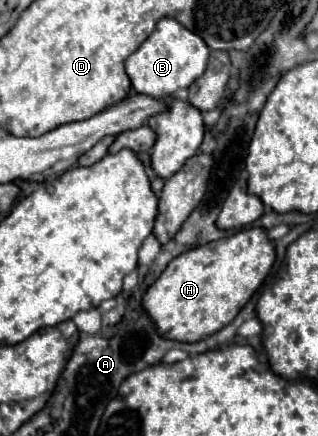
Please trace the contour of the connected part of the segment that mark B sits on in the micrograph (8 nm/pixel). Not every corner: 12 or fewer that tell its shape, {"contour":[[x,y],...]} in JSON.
{"contour":[[164,17],[126,59],[138,93],[164,99],[204,73],[202,37]]}

